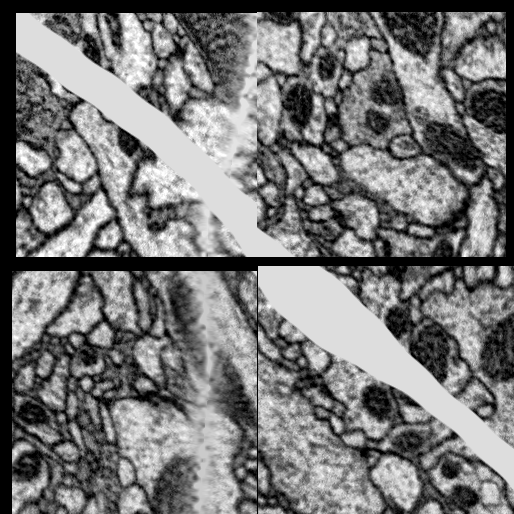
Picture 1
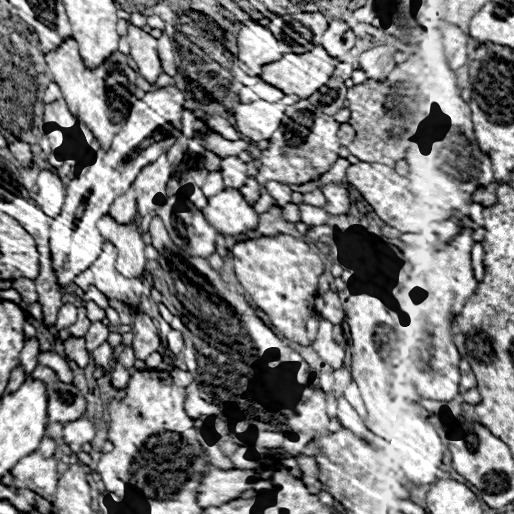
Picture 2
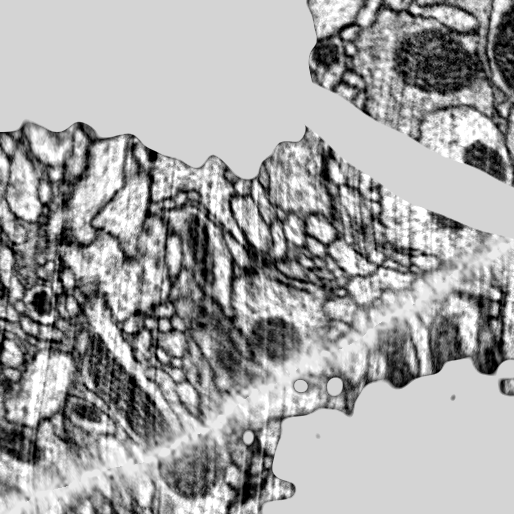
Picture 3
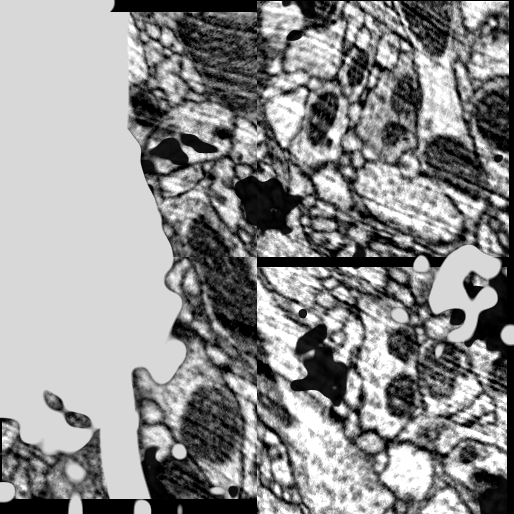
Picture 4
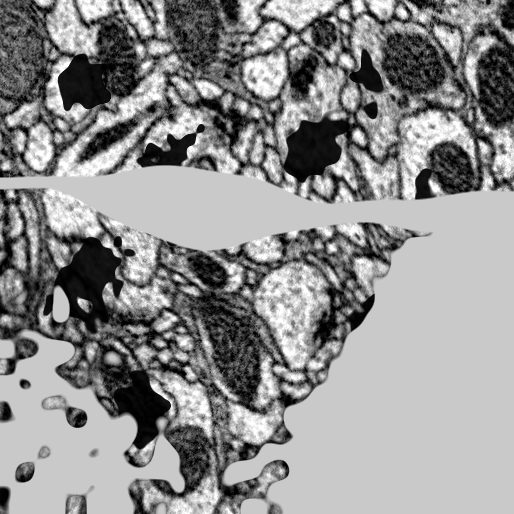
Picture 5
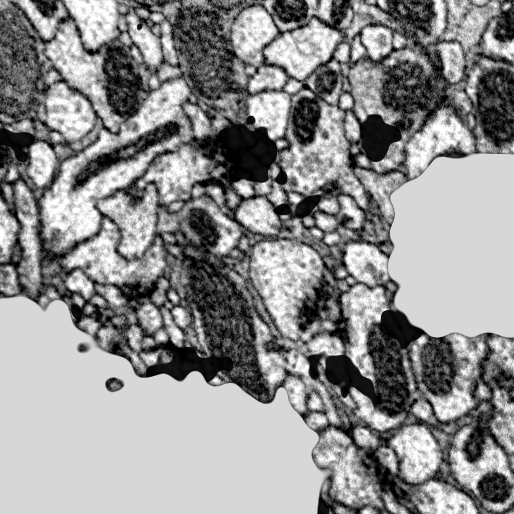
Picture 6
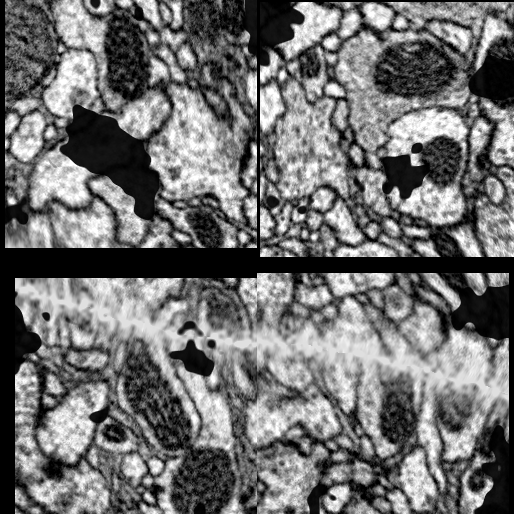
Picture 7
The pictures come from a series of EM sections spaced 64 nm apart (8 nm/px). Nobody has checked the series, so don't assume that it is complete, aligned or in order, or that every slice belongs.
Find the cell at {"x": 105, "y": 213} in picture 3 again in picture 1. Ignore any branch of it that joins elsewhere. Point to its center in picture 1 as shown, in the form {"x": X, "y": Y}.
{"x": 117, "y": 283}

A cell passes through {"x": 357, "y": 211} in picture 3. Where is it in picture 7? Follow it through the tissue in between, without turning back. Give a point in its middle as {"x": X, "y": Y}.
{"x": 358, "y": 156}

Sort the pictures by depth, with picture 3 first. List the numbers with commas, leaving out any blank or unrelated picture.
3, 7, 5, 6, 2, 4, 1

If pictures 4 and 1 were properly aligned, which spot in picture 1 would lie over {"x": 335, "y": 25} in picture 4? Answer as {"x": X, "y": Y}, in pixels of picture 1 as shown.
{"x": 297, "y": 23}

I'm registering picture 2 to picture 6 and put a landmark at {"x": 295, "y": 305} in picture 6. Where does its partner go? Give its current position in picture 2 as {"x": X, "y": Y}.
{"x": 300, "y": 311}

